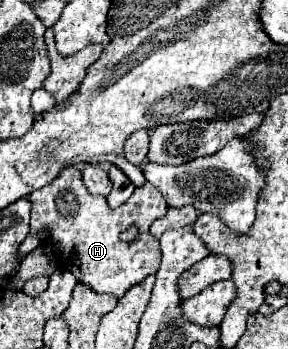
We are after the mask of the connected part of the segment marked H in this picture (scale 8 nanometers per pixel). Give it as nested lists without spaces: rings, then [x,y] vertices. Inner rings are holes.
[[[68,166],[54,182],[32,192],[28,200],[32,202],[30,234],[44,230],[44,240],[56,244],[56,252],[62,256],[68,254],[62,266],[70,270],[80,284],[86,284],[94,292],[108,292],[120,298],[134,284],[140,284],[146,276],[158,272],[162,252],[160,242],[150,234],[150,226],[156,218],[166,216],[170,206],[150,182],[136,188],[130,200],[120,208],[110,208],[104,196],[92,196],[86,190],[80,168]],[[130,226],[138,228],[138,238],[132,242],[120,242],[120,234]]]

